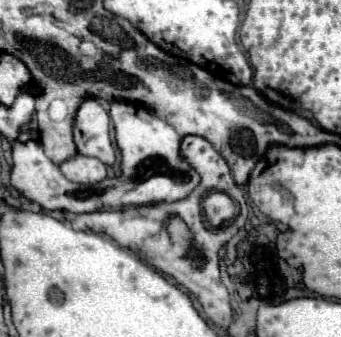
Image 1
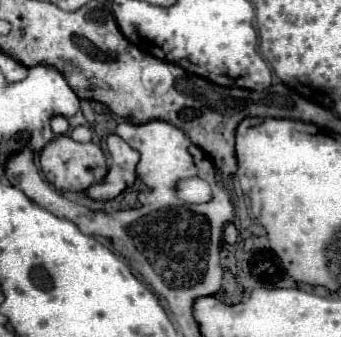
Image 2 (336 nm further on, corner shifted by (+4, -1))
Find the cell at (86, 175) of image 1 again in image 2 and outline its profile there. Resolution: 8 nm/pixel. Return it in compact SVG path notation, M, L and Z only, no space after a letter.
M68 135L54 137L40 153L40 165L46 179L60 191L84 191L92 183L100 183L108 171L106 157L94 143L78 143Z

